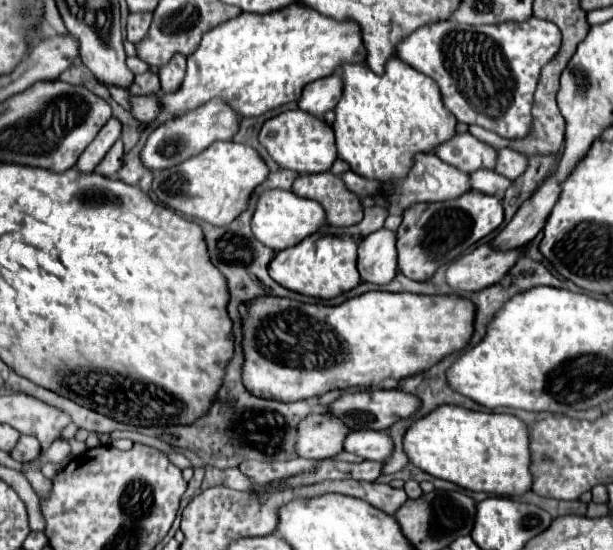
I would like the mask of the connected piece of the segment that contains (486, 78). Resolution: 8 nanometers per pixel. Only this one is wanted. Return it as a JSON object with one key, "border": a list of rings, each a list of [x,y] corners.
{"border":[[[534,16],[526,22],[492,26],[468,26],[446,20],[418,28],[398,44],[396,56],[440,86],[444,104],[458,122],[478,124],[502,138],[524,138],[532,122],[530,106],[538,72],[554,58],[558,46],[558,26]]]}

